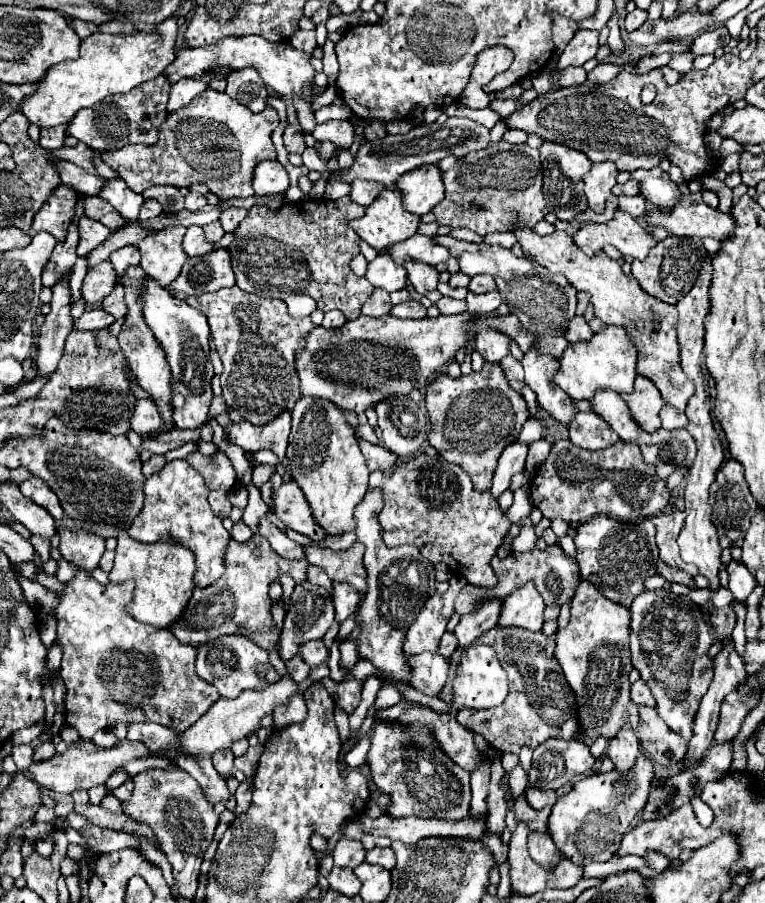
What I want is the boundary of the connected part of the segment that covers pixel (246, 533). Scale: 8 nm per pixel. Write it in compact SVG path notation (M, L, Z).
M238 521L238 523L234 523L234 527L232 527L232 539L234 541L248 541L250 537L252 537L252 531L250 531L250 527L248 525L244 525L242 521Z

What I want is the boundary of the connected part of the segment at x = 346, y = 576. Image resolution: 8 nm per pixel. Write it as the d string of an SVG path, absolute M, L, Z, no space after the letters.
M356 543L348 551L340 551L340 553L334 553L332 549L324 549L318 545L304 547L304 559L310 565L324 569L332 581L336 583L346 581L354 585L358 591L366 593L368 587L366 587L366 571L362 565L362 557L364 557L362 543Z

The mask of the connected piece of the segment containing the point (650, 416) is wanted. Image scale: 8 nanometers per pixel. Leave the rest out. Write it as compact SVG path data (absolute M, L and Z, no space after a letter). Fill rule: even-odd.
M636 377L634 391L632 393L620 393L620 397L628 405L630 415L640 425L640 429L644 429L648 433L660 429L658 411L662 409L664 401L660 399L660 393L656 391L656 385L652 385L650 379Z

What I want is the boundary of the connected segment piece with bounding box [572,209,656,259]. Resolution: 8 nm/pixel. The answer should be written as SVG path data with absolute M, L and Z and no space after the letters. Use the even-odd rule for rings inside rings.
M620 209L614 211L614 217L608 223L582 223L572 239L586 255L594 255L604 245L614 245L622 255L634 259L646 259L656 243L634 217Z

